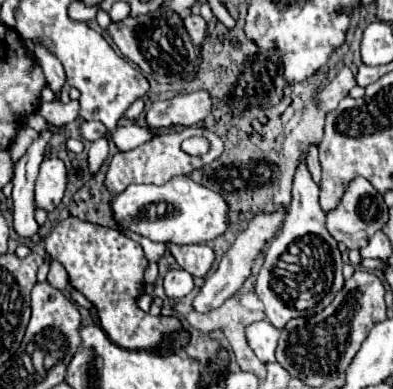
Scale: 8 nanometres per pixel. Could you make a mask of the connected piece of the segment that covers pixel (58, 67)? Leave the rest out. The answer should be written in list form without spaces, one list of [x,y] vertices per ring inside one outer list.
[[[37,45],[35,51],[39,51],[39,67],[43,69],[47,87],[57,95],[57,93],[63,89],[63,85],[65,85],[65,71],[63,71],[63,65],[55,59],[55,55],[51,55],[49,51],[43,51],[43,47]]]

